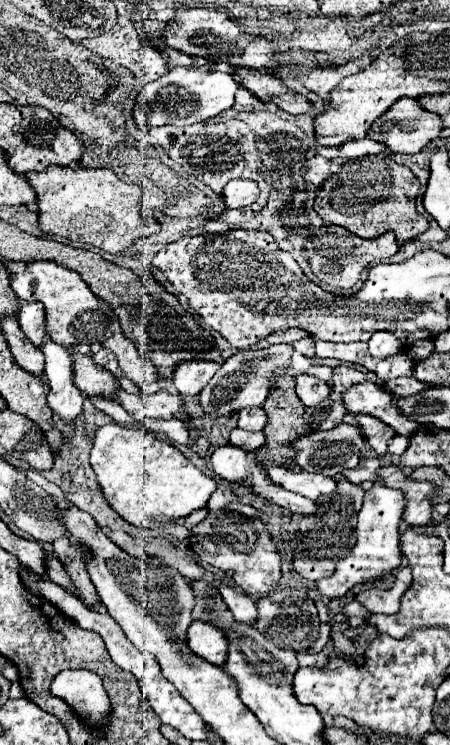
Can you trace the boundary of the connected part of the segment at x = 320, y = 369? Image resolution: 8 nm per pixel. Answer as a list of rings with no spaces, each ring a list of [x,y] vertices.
[[[313,365],[307,371],[300,373],[312,374],[313,376],[316,376],[325,382],[330,382],[333,375],[333,369],[328,366]]]

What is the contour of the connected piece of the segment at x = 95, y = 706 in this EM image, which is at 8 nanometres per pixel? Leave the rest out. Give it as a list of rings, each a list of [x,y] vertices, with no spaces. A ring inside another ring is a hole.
[[[64,670],[54,678],[50,690],[54,696],[66,700],[90,726],[104,722],[110,712],[110,700],[102,680],[92,672]]]

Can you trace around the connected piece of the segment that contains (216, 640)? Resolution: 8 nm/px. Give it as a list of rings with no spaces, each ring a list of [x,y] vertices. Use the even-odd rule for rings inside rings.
[[[194,620],[190,624],[188,644],[192,652],[216,666],[224,666],[224,662],[228,660],[228,636],[222,628],[206,620]]]

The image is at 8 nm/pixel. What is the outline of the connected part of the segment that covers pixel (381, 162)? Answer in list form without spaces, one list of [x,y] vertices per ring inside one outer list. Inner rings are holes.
[[[364,156],[364,158],[354,158],[348,160],[342,170],[338,174],[332,174],[318,190],[316,202],[314,202],[314,210],[320,214],[320,218],[328,224],[336,224],[342,226],[346,230],[350,230],[352,234],[360,236],[360,238],[378,238],[384,232],[394,232],[398,242],[408,242],[412,238],[416,238],[418,234],[428,230],[428,220],[416,210],[416,196],[420,190],[420,182],[418,178],[412,174],[412,170],[404,164],[398,164],[390,158],[384,156]]]

